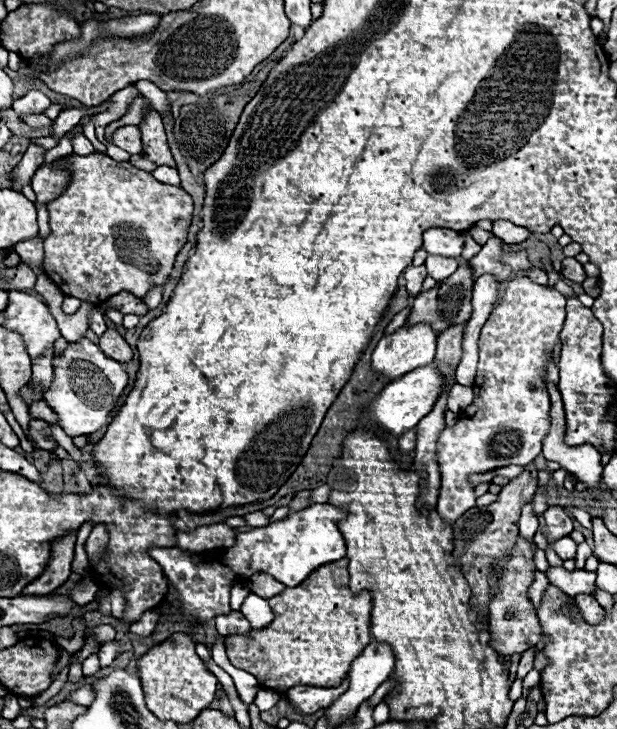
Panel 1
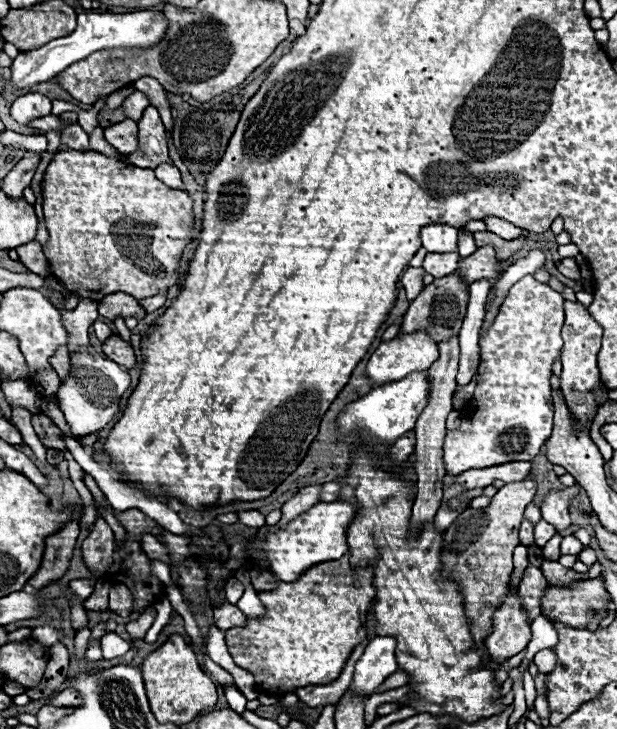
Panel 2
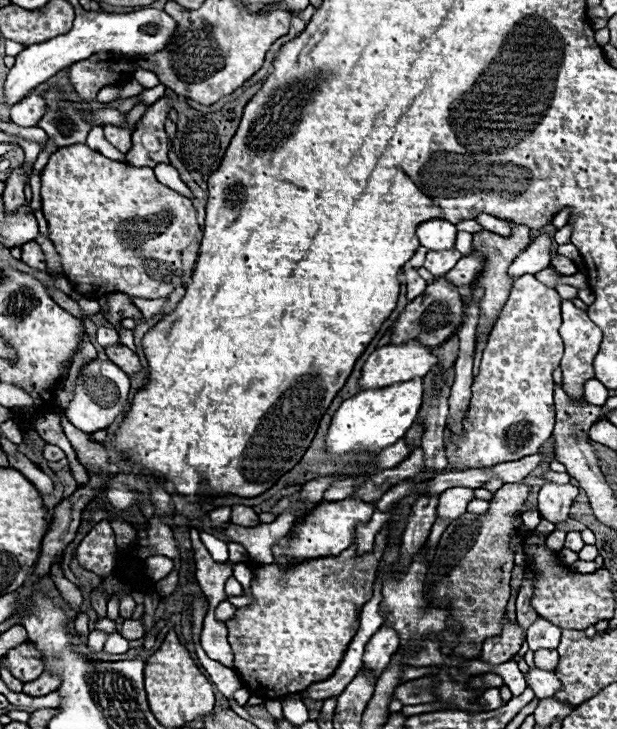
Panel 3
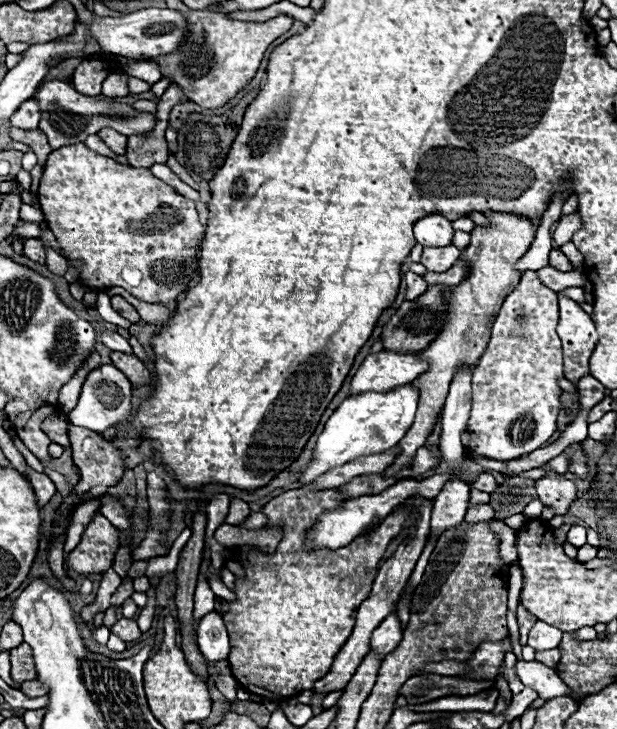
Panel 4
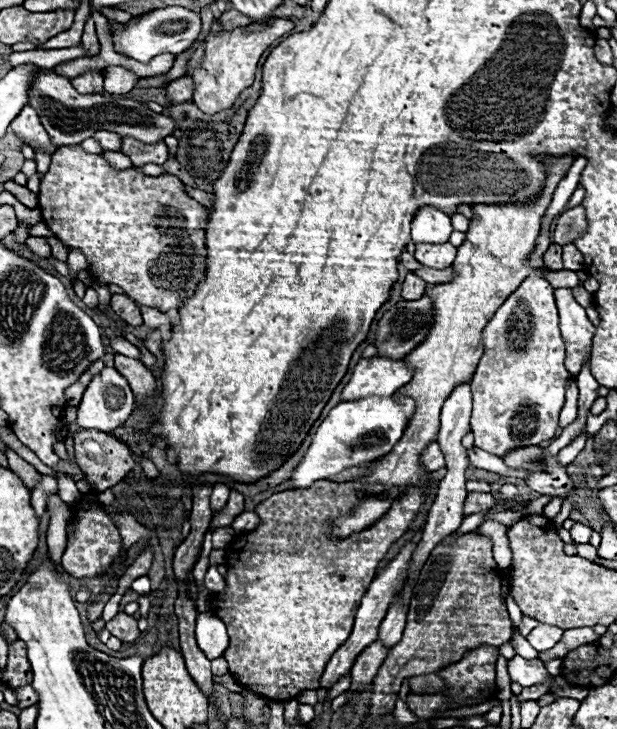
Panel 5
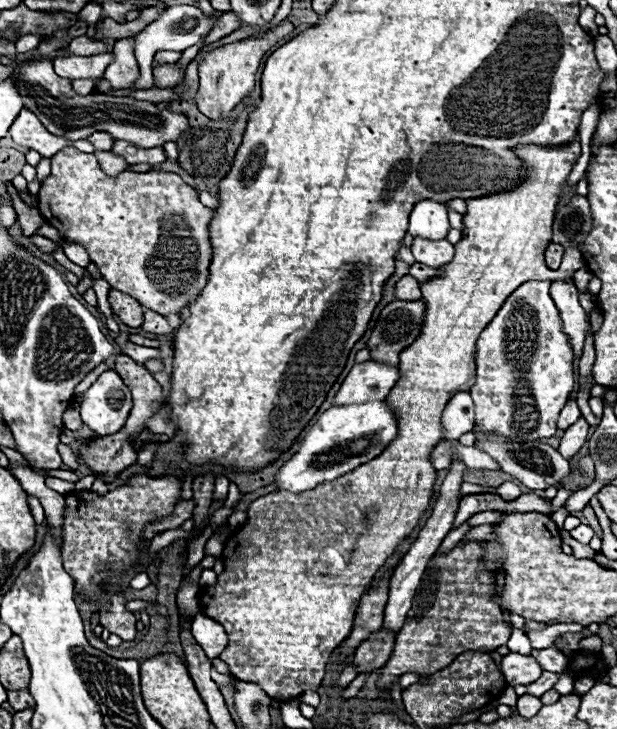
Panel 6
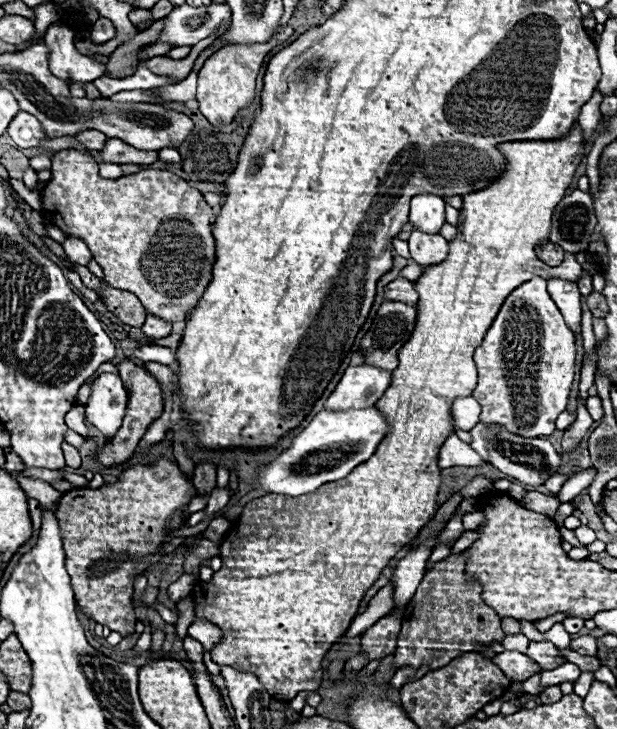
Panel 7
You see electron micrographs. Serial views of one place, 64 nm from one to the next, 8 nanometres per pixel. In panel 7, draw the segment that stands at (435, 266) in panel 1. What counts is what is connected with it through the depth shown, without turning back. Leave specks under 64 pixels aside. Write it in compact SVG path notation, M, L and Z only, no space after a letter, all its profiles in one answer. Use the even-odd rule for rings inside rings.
M412 226L410 238L408 238L410 258L420 266L430 266L436 262L442 262L448 256L448 240L440 234L426 234Z

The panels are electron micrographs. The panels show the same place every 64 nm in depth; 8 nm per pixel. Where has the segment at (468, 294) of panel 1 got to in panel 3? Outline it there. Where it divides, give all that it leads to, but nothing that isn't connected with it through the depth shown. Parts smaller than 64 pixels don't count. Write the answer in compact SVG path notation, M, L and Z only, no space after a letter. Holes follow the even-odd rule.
M432 282L428 284L428 288L414 298L410 304L406 304L406 308L402 310L402 314L394 320L392 324L392 336L390 336L390 344L404 344L404 342L424 342L424 346L438 346L442 344L446 338L450 338L450 334L456 330L456 326L462 320L462 302L460 302L460 288L452 286L450 282Z

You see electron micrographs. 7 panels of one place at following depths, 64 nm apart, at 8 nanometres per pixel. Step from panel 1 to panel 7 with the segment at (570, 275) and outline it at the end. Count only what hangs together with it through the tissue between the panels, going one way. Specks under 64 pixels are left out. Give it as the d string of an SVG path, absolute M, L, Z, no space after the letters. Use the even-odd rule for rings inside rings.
M544 242L542 246L538 246L536 248L536 254L538 254L538 258L542 260L542 262L546 262L548 266L558 266L562 260L564 260L564 256L566 256L566 252L560 248L560 246L556 246L554 242Z

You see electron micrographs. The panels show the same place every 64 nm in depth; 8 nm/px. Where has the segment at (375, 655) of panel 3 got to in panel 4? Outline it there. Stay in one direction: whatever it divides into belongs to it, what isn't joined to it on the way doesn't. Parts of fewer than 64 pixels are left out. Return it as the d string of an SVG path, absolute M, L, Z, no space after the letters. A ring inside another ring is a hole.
M392 612L374 630L370 646L372 646L372 650L376 650L376 654L380 654L380 658L384 658L386 654L390 654L390 650L394 650L400 644L400 640L402 640L402 622L400 622L398 614Z

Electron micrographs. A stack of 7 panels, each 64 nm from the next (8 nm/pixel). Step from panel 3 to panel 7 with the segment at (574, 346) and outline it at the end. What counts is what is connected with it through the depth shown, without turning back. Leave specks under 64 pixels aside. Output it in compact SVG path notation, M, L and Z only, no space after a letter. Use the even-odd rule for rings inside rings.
M548 278L548 292L552 294L552 300L564 314L564 320L568 326L578 332L580 330L580 318L582 318L582 308L580 308L580 290L574 282L562 280L562 278Z

